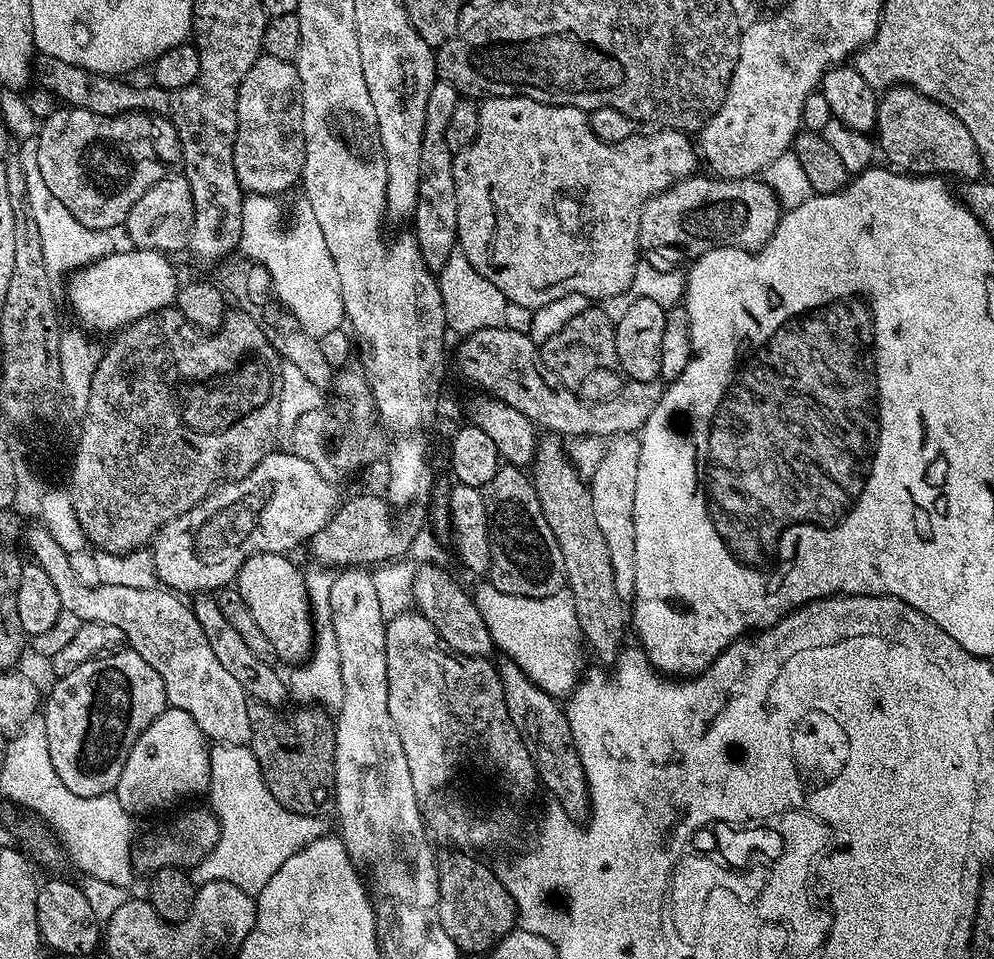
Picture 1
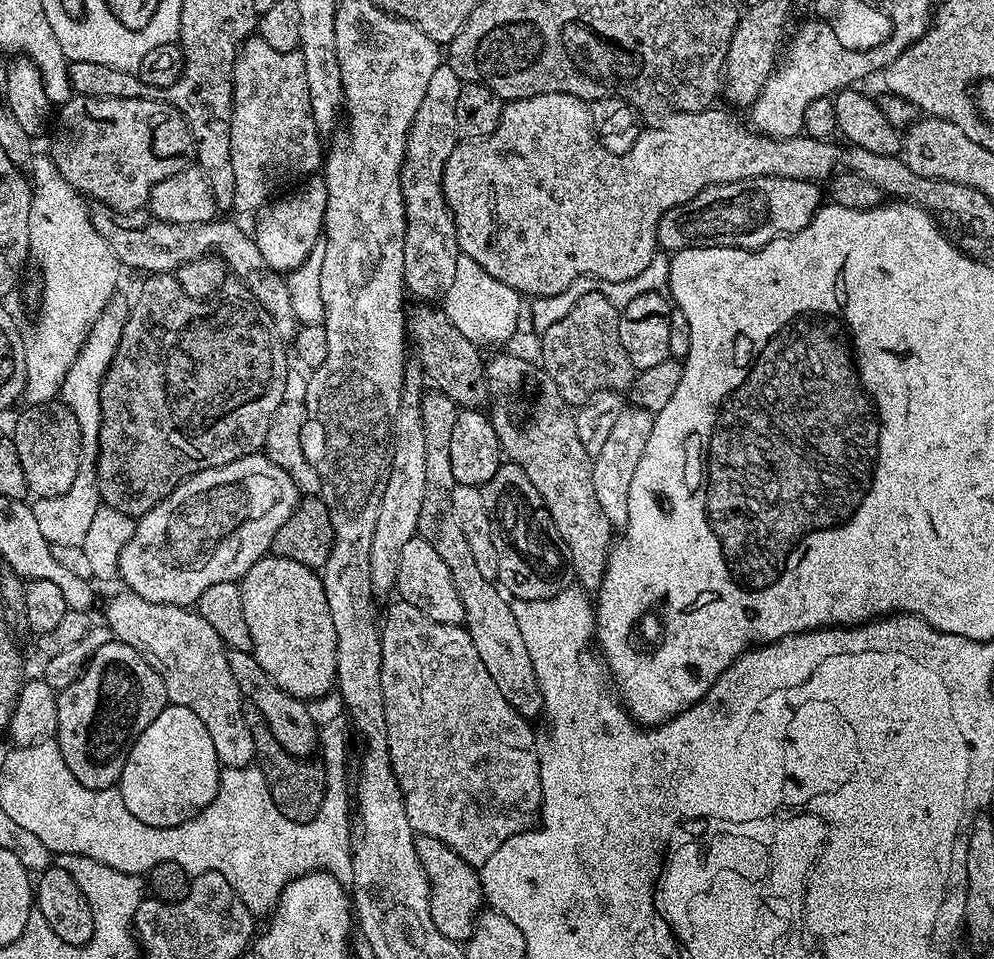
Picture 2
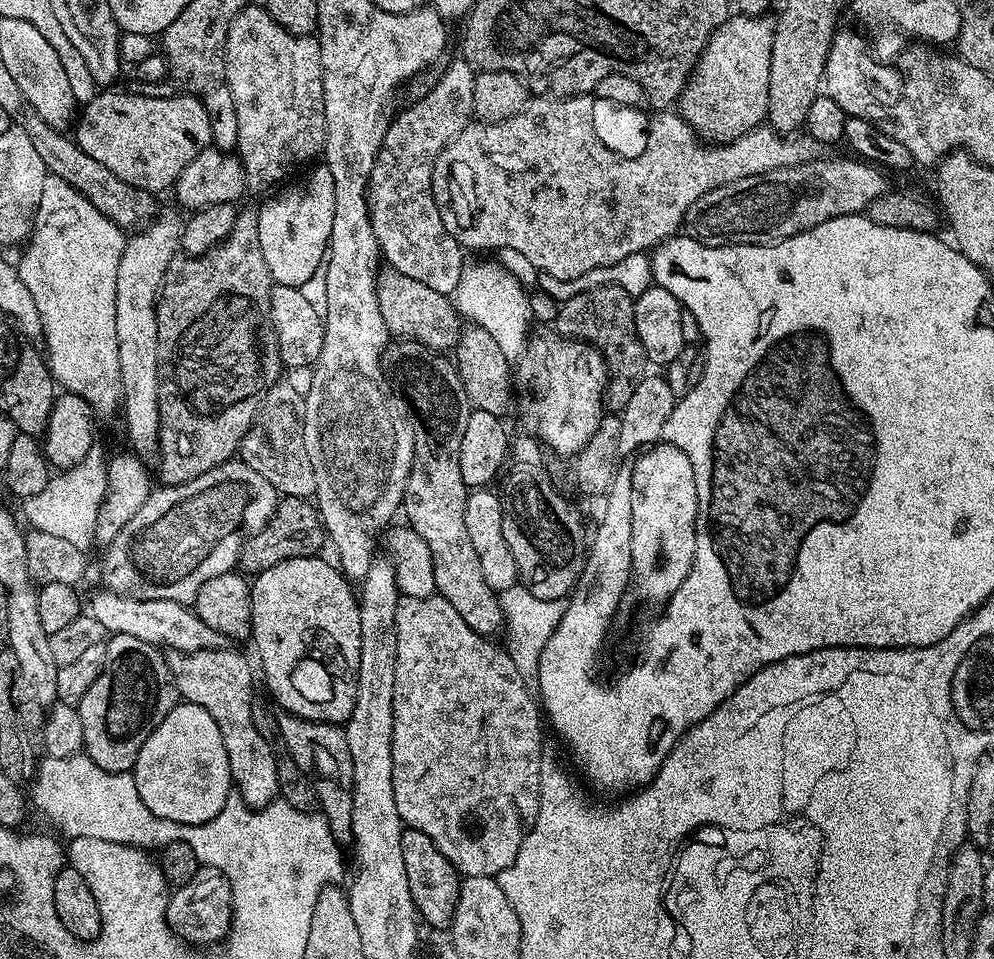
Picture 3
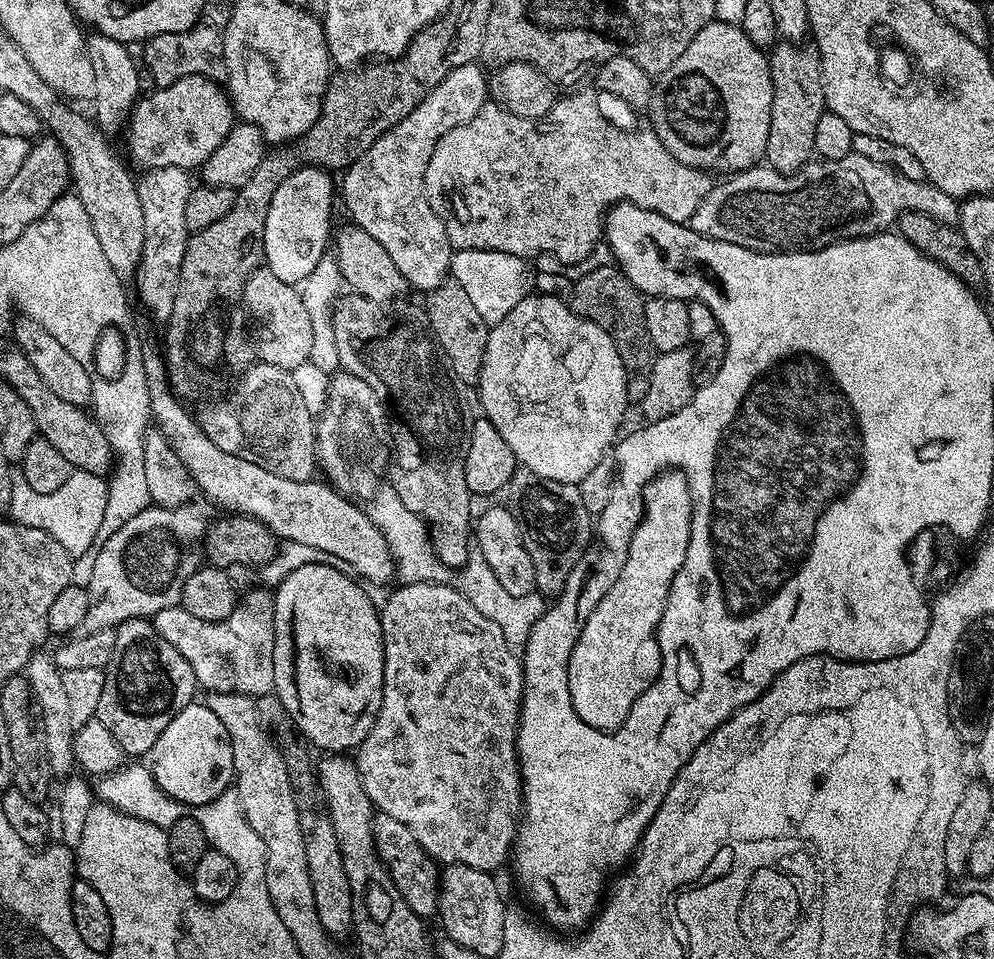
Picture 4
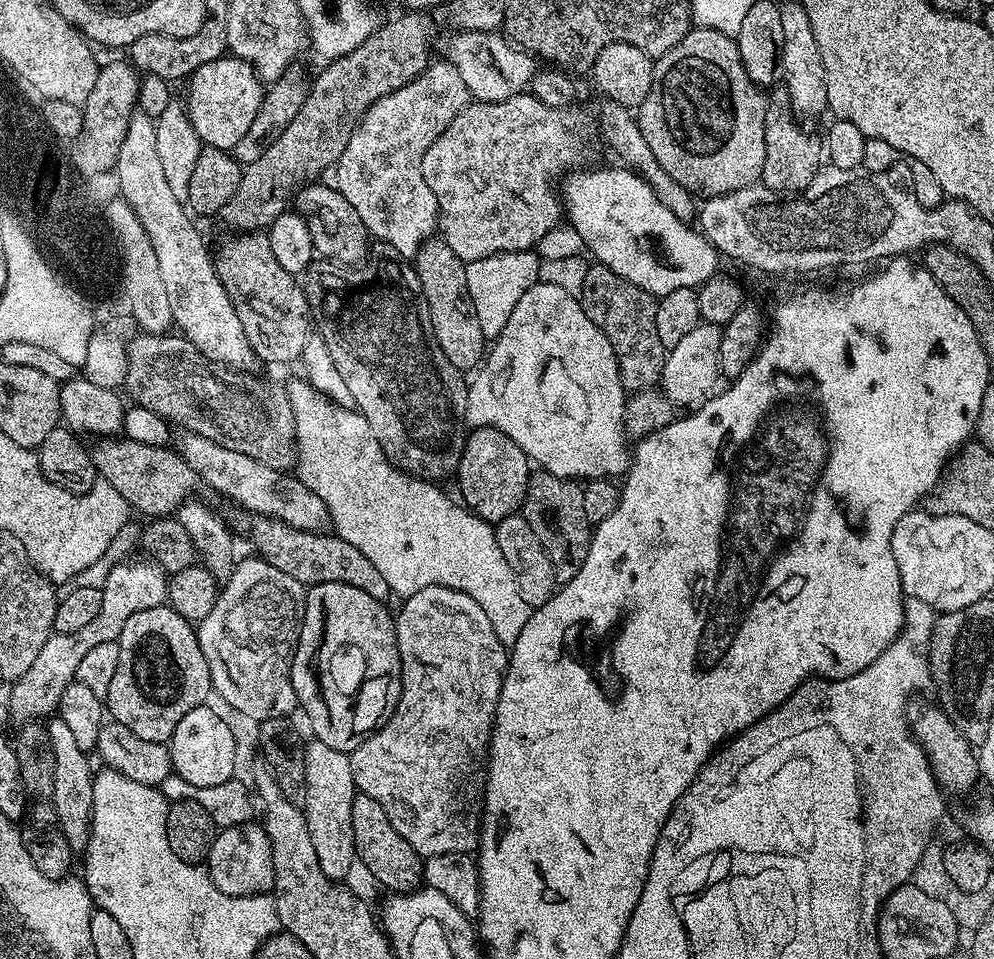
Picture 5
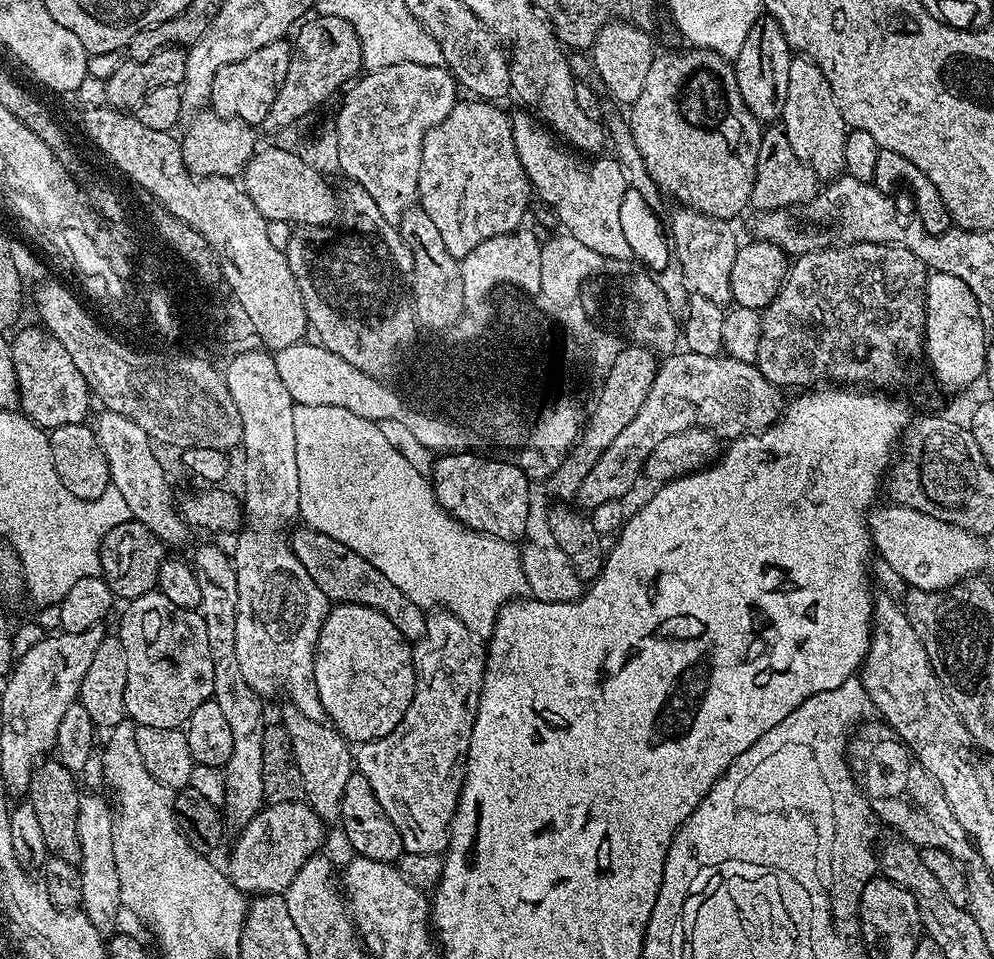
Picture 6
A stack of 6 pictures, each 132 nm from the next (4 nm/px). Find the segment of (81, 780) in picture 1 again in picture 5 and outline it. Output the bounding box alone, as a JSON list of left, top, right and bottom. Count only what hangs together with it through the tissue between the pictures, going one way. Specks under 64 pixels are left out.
[106,603,212,744]

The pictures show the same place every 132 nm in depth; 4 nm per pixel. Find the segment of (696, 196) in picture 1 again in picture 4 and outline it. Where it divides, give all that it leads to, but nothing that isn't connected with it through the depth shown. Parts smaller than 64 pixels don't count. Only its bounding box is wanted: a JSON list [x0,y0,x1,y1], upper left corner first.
[690,155,960,252]

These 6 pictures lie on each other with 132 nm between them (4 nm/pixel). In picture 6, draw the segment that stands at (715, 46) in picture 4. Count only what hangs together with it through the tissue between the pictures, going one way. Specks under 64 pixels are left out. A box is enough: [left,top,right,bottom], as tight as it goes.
[626,47,761,222]

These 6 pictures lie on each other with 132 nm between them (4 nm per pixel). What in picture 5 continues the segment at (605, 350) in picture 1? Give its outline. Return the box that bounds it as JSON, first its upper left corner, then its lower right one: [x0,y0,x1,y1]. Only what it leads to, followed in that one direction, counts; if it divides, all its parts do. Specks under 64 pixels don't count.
[578,263,666,394]

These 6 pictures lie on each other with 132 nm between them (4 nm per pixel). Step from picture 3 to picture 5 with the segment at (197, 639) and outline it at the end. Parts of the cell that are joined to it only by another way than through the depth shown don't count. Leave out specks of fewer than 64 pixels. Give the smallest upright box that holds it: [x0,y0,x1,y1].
[195,558,306,722]

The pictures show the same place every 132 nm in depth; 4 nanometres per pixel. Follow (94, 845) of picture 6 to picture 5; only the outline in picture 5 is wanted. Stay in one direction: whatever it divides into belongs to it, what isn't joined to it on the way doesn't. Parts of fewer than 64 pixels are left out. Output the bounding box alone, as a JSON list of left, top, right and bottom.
[46,718,94,850]

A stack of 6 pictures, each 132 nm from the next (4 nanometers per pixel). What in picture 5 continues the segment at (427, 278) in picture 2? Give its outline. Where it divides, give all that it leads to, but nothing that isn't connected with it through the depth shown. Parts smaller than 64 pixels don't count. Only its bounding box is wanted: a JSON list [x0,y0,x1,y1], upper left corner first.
[334,62,470,258]

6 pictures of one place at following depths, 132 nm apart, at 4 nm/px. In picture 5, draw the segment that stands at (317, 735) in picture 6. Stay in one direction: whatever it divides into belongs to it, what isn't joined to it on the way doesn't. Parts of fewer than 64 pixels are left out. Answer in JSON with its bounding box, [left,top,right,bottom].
[302,738,358,882]

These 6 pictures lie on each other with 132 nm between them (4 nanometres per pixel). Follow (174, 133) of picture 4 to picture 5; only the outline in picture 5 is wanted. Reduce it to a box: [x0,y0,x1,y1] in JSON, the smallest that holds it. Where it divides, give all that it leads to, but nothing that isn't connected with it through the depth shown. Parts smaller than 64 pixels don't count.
[186,54,266,150]

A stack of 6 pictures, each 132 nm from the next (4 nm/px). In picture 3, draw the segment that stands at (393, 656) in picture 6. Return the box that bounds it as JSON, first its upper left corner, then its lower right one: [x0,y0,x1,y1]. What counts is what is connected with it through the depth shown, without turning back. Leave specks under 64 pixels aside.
[250,555,360,726]

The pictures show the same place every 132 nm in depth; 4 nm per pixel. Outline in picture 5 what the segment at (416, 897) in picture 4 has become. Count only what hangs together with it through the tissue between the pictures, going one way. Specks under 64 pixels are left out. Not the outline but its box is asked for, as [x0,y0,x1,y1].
[350,794,424,894]

